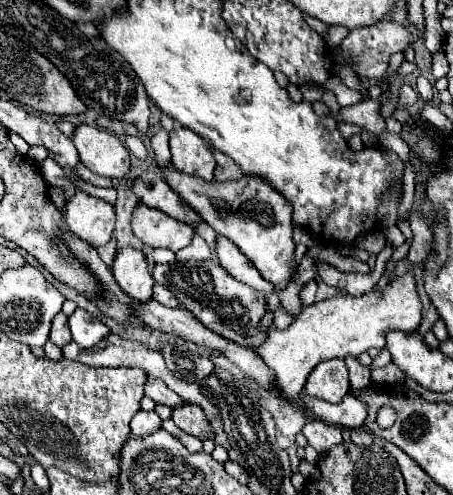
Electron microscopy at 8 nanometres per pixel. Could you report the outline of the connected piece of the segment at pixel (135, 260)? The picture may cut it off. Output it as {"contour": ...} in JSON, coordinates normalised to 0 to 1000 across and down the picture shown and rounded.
{"contour":[[[296,499],[265,503],[247,531],[247,556],[283,600],[300,608],[336,604],[340,564],[331,556],[322,515],[309,503],[296,503]]]}

